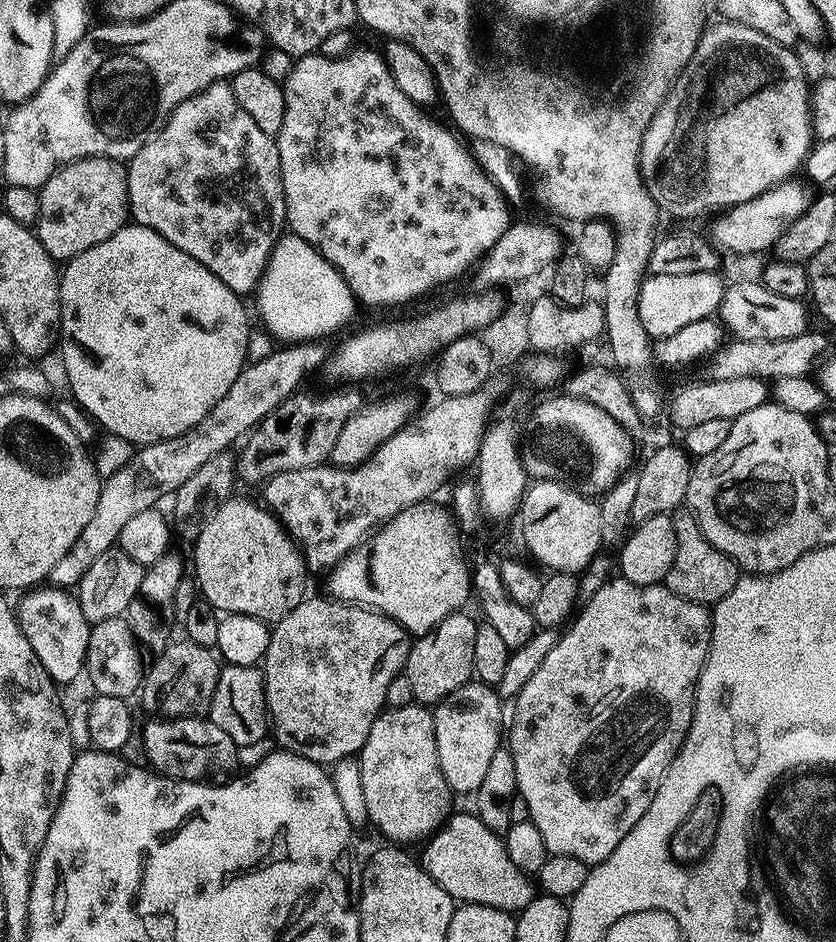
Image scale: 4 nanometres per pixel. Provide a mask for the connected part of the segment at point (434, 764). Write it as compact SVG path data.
M413 702L381 712L358 759L368 819L388 839L385 841L408 846L404 844L427 841L443 828L453 811L454 793L438 762L434 718L427 707Z

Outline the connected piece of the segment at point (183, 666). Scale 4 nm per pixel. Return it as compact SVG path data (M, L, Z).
M180 638L177 644L169 643L157 656L160 657L150 664L143 676L142 695L144 694L145 706L152 714L159 714L164 718L186 720L207 717L208 707L214 698L214 686L222 667L213 649L198 646L190 639Z

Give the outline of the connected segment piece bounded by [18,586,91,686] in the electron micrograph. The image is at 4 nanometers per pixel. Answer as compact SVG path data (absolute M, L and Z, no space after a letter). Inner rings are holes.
M44 586L31 594L24 594L18 604L18 619L20 628L26 634L30 646L34 646L34 654L46 666L50 678L60 686L68 684L76 675L85 671L85 656L87 654L87 644L90 642L91 627L88 619L80 620L82 612L76 612L76 607L80 605L79 599L75 604L68 604L72 608L72 632L56 632L56 604L64 604L63 596L56 596L59 587ZM47 587L47 588L44 588ZM36 592L36 593L35 593ZM32 595L33 596L28 596Z

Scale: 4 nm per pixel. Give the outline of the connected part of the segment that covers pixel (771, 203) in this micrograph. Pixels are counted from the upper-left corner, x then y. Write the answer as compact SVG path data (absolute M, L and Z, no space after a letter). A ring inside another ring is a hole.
M796 178L785 179L783 183L773 184L762 194L750 198L750 202L733 204L718 220L712 224L710 236L723 249L729 248L740 256L748 256L751 252L764 252L775 249L778 238L789 228L805 210L808 209L810 195Z

